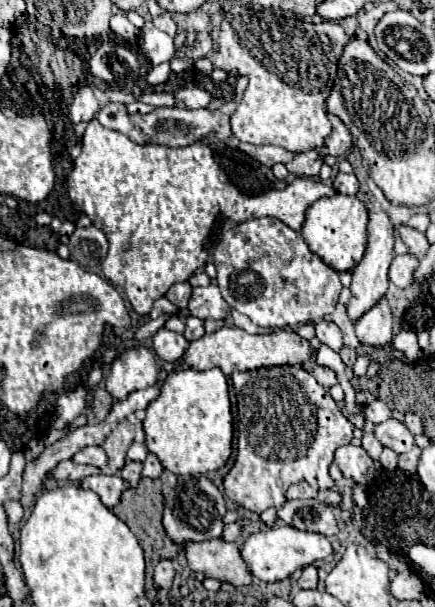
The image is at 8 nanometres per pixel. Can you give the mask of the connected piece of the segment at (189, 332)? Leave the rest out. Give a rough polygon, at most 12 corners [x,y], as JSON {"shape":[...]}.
{"shape":[[186,318],[184,338],[188,342],[204,336],[204,322]]}

